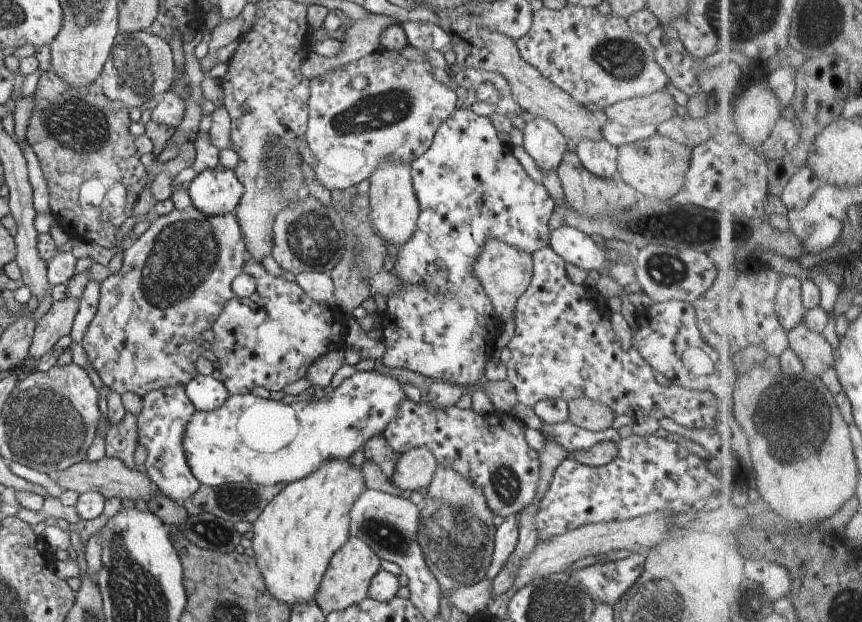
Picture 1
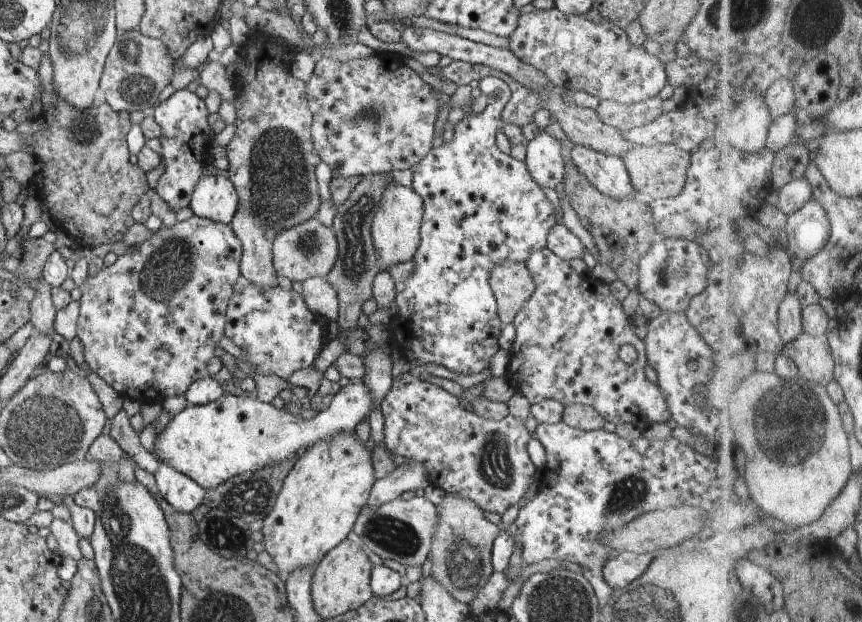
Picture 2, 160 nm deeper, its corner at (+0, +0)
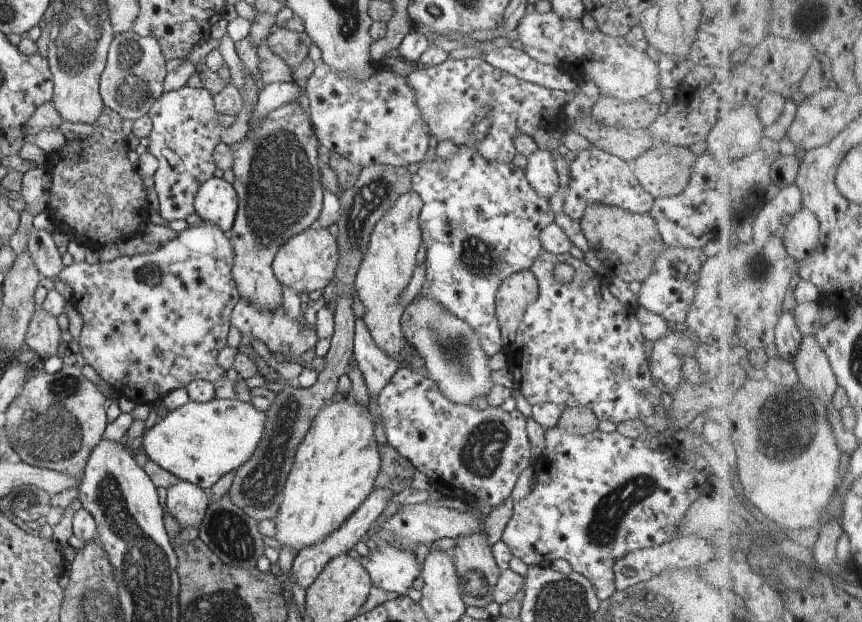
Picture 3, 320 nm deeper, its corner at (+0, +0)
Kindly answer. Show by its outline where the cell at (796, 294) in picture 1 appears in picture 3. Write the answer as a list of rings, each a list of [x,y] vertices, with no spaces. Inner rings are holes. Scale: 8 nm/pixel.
[[[795,311],[786,312],[777,328],[777,357],[797,364],[806,337],[800,330]]]

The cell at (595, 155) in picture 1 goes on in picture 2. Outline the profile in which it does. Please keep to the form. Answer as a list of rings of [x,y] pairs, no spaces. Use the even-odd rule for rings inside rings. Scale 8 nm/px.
[[[576,145],[572,149],[572,162],[582,174],[602,194],[613,198],[636,197],[628,170],[618,156],[595,152],[594,149]]]

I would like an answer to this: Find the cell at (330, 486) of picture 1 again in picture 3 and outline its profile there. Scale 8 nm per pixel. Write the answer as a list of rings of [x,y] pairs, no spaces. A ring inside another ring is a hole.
[[[351,393],[336,395],[330,404],[326,404],[320,414],[314,418],[310,432],[296,452],[292,471],[289,473],[283,491],[282,502],[278,514],[274,518],[276,539],[284,547],[298,551],[306,546],[318,544],[324,536],[330,536],[336,528],[340,528],[364,503],[364,500],[375,490],[374,484],[380,472],[380,454],[374,435],[374,418],[369,410],[359,406],[351,397]]]

